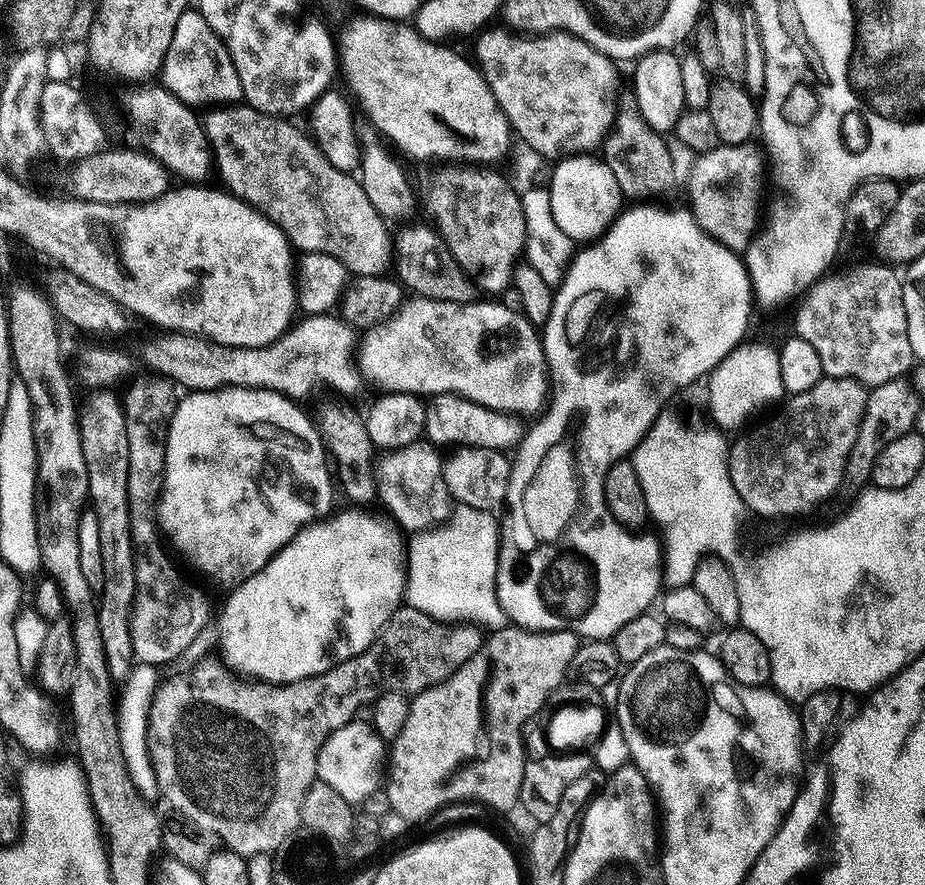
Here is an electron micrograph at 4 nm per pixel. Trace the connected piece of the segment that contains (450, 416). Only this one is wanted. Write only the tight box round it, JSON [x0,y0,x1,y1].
[424,396,526,448]

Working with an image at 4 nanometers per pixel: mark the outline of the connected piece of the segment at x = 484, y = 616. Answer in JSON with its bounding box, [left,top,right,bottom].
[405,505,507,628]

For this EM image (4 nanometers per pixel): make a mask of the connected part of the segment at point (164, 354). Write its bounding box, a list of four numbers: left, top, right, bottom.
[144,315,362,402]

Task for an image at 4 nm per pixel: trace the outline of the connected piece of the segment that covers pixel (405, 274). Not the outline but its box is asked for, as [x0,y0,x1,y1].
[394,224,478,304]

